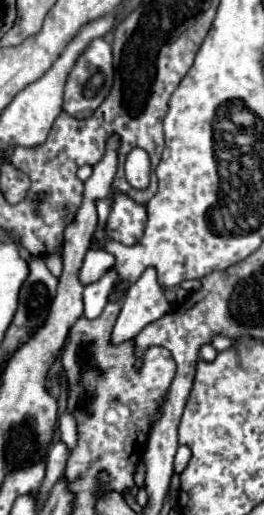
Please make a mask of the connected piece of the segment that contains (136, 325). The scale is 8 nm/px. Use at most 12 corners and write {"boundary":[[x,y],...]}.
{"boundary":[[147,267],[127,289],[113,343],[135,337],[171,305]]}

